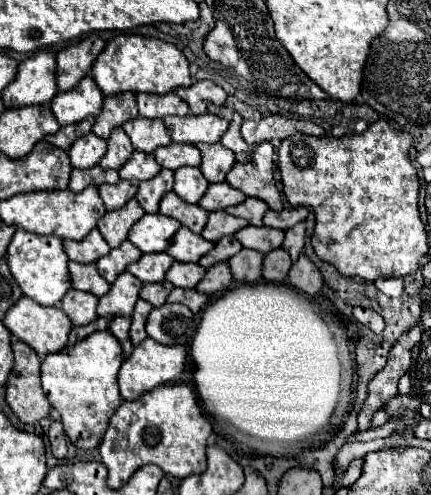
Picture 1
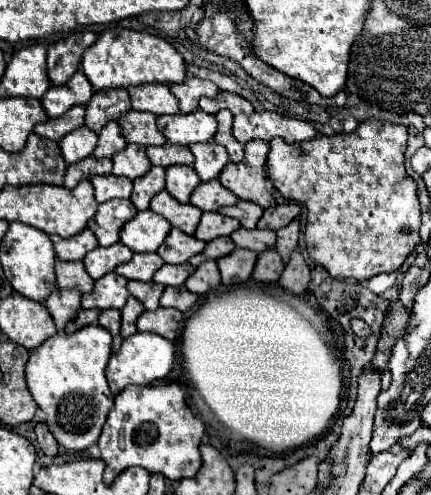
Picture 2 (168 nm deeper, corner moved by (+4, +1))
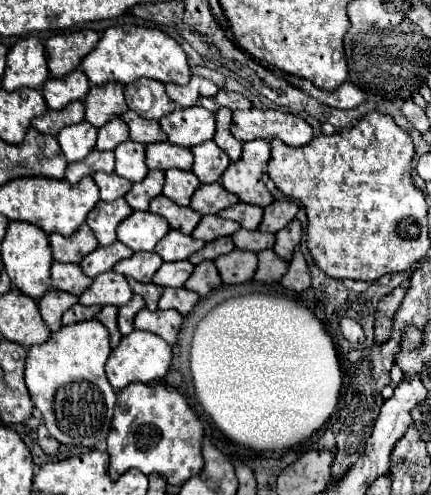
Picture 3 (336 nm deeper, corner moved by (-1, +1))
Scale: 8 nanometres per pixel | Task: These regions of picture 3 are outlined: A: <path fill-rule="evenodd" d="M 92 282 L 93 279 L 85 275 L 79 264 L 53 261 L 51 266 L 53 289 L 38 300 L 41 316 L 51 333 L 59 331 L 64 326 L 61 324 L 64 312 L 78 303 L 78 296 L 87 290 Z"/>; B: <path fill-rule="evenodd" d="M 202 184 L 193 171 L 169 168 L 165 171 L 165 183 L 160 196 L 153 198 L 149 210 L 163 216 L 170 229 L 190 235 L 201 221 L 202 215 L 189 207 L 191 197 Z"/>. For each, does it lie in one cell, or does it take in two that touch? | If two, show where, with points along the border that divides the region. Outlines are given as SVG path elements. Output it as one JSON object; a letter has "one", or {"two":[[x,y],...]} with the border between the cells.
{"A":{"two":[[53,289],[63,289],[77,297]]},"B":{"two":[[162,193],[176,203],[188,206]]}}

